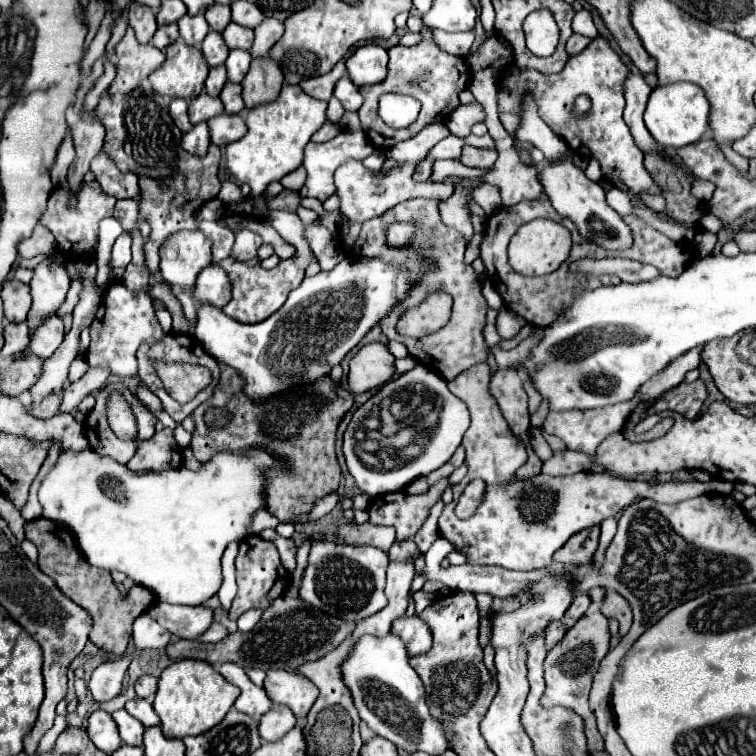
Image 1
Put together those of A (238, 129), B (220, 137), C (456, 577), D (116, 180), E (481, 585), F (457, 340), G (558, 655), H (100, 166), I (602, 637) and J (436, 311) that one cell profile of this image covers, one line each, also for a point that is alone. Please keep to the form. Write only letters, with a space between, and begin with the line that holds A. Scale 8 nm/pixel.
A B
C E
D H
F
G I
J

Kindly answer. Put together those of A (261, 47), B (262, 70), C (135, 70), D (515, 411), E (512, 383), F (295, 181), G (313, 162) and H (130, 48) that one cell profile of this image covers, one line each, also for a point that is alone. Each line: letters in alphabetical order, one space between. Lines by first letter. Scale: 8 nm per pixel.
A
B
C H
D E
F
G

